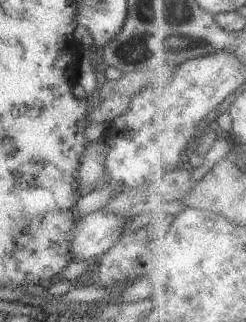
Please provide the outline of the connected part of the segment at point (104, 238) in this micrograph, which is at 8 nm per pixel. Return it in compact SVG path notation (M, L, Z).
M96 210L77 221L71 239L71 261L84 261L106 253L124 235L124 216Z

